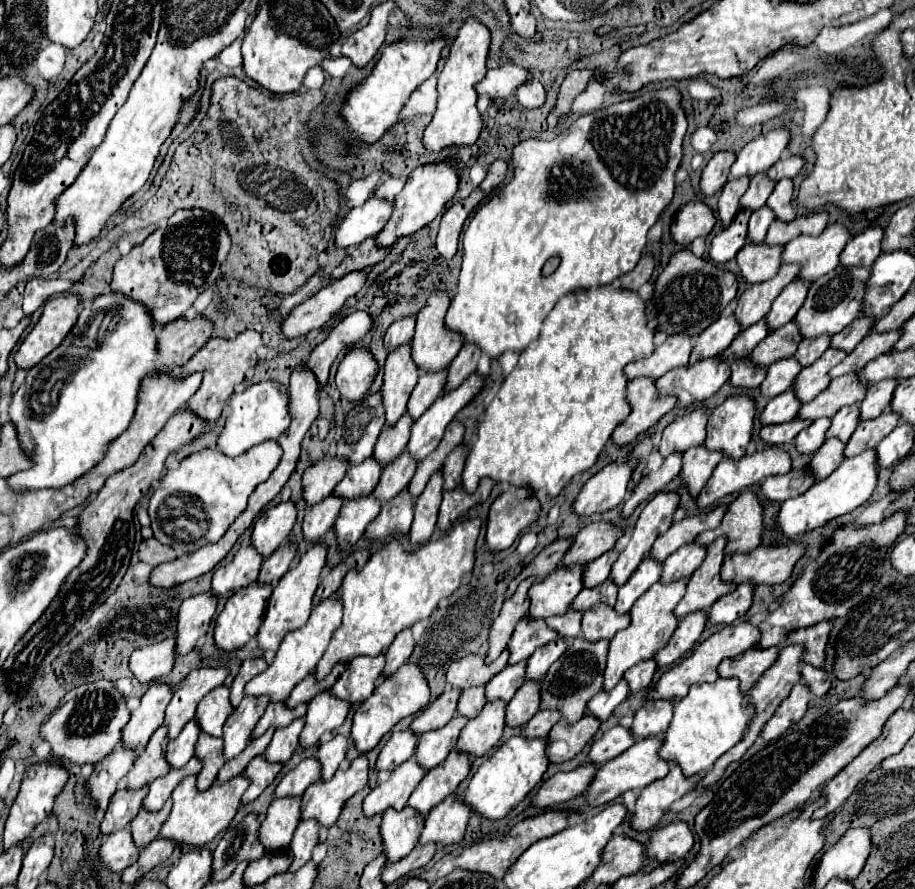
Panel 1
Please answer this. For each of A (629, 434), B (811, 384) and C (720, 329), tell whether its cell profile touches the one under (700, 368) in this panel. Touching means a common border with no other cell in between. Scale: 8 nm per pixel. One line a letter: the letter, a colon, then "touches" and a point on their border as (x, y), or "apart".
A: touches (665, 395)
B: apart
C: touches (704, 358)

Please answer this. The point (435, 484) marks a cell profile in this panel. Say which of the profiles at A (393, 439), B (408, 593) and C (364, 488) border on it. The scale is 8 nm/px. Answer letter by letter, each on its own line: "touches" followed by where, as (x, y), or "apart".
A: apart
B: touches (423, 543)
C: apart

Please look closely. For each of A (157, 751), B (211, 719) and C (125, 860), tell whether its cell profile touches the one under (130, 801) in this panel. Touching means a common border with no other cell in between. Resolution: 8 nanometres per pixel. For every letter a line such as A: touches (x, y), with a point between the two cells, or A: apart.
A: touches (135, 788)
B: apart
C: touches (116, 830)

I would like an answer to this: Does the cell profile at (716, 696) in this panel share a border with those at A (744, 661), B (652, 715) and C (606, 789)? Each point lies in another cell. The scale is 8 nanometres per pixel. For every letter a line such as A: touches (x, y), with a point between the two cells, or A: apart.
A: touches (737, 680)
B: touches (670, 720)
C: touches (659, 756)

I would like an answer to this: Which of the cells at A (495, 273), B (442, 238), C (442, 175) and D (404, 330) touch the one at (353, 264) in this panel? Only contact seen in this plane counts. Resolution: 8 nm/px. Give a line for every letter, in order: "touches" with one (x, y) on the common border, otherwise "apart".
A: apart
B: apart
C: touches (380, 247)
D: apart

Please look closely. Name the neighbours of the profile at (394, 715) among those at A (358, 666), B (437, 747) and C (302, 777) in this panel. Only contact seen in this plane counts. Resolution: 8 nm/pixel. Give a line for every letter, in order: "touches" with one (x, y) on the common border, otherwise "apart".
A: touches (372, 692)
B: apart
C: apart

